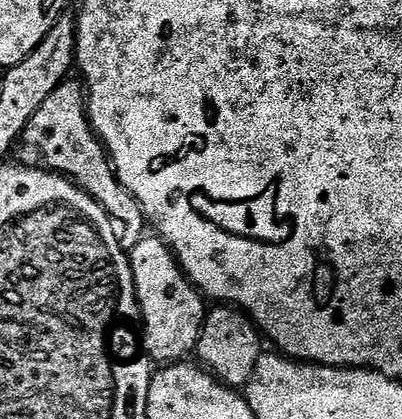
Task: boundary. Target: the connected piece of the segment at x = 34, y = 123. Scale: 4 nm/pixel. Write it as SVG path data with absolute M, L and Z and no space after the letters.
M64 81L51 92L29 120L22 138L44 157L43 165L47 169L62 174L65 178L71 178L91 198L98 200L98 204L102 204L102 208L122 231L124 248L130 252L146 234L144 209L140 207L133 194L120 183L120 177L112 166L112 160L108 157L103 142L92 129L86 94L81 83L77 82Z

